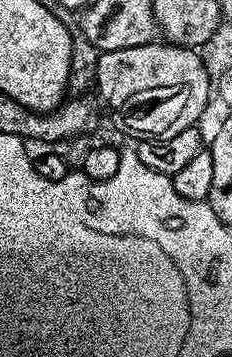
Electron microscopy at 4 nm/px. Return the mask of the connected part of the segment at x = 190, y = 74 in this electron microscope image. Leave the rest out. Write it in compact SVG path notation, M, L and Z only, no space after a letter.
M154 41L147 45L139 45L131 49L115 49L114 51L102 51L97 57L97 82L95 84L95 91L101 94L101 99L114 111L115 114L121 118L121 123L129 131L138 131L138 136L141 137L160 137L162 135L170 134L174 131L182 131L188 127L198 126L201 114L205 111L205 106L209 103L209 95L211 99L211 75L209 79L209 71L205 68L205 63L200 59L196 50L170 45L165 41Z

